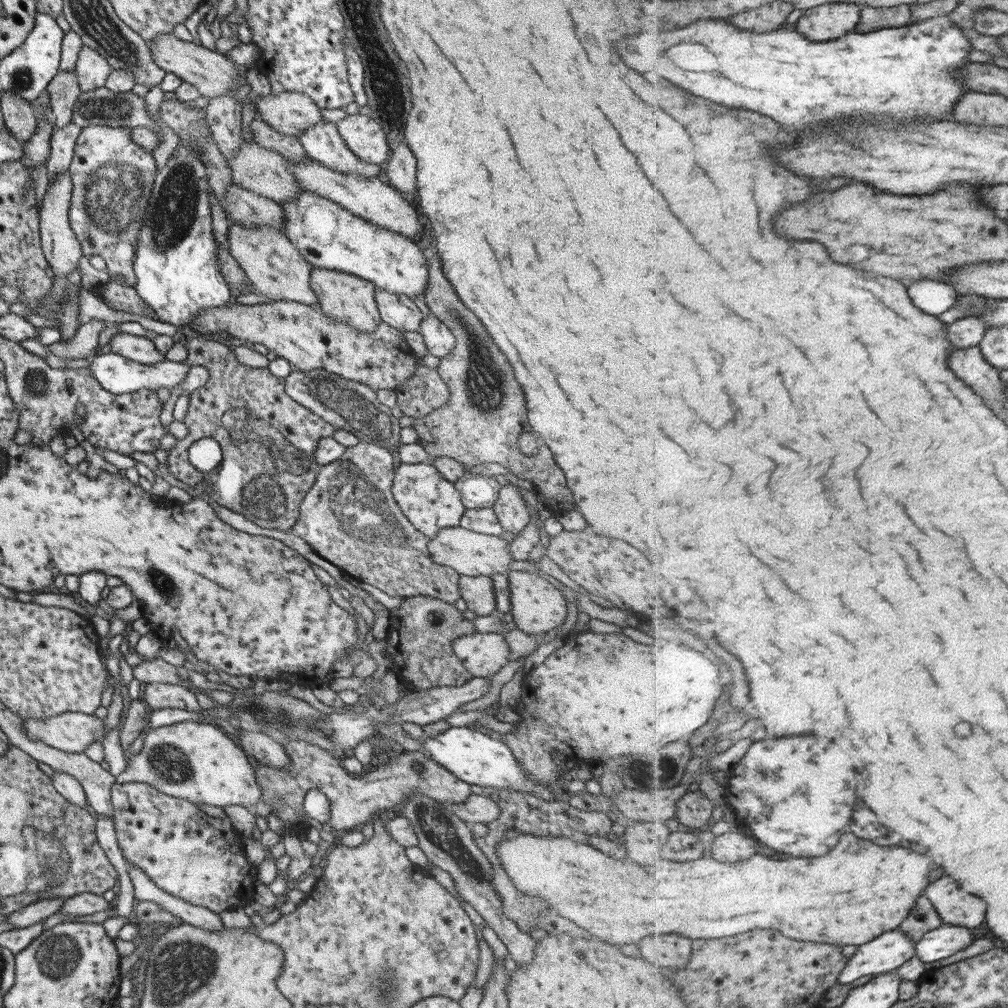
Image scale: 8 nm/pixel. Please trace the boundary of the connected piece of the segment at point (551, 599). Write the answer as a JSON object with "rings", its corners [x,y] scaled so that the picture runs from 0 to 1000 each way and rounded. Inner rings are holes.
{"rings":[[[504,566],[505,600],[510,621],[524,630],[549,625],[561,615],[563,601],[557,587],[545,576],[528,566]]]}

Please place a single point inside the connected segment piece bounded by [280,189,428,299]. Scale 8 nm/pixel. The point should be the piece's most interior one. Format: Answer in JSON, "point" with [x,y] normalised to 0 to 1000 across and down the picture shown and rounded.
{"point":[323,233]}

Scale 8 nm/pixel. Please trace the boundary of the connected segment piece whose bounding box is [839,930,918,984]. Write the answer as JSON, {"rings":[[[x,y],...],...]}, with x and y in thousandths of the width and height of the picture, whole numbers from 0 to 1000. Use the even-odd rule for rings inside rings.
{"rings":[[[886,923],[868,931],[864,937],[856,937],[843,949],[832,976],[844,976],[856,968],[875,967],[894,960],[911,946],[910,935],[902,928],[896,923]]]}

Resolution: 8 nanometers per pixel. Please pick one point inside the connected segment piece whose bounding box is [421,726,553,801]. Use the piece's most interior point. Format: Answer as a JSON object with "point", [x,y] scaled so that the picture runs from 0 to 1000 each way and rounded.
{"point":[471,752]}

